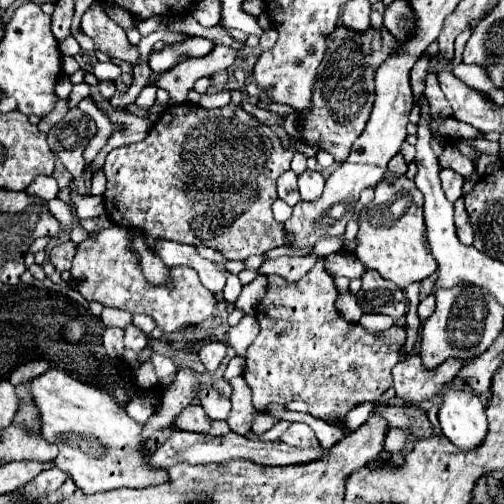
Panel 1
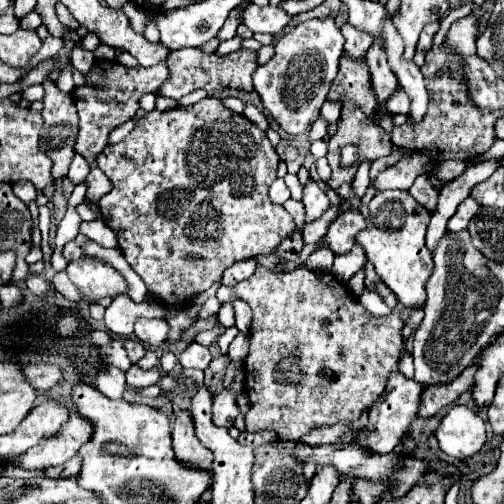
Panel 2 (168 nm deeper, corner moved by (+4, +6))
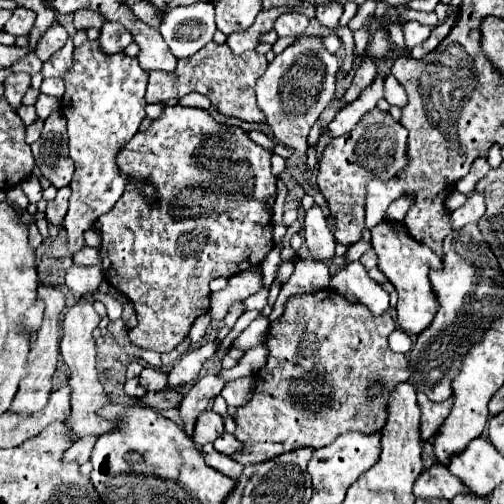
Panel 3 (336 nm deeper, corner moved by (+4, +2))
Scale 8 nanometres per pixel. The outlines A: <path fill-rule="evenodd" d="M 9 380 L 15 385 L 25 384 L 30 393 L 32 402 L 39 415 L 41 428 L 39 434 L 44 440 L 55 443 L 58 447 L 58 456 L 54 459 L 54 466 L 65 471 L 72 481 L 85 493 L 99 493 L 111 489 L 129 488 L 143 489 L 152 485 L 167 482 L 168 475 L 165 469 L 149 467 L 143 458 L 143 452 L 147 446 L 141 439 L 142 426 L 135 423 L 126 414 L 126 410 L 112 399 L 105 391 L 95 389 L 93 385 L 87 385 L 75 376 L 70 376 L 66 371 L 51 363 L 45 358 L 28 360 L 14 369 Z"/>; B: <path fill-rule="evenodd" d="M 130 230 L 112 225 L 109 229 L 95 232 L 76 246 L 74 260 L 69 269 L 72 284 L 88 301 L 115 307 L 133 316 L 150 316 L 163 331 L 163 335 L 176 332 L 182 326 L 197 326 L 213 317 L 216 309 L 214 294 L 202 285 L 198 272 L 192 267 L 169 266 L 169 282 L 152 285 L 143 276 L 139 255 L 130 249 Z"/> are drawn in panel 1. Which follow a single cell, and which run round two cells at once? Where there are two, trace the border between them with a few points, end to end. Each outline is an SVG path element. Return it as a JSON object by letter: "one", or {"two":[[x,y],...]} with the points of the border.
{"A":{"two":[[51,366],[37,375],[24,383]]},"B":"one"}

